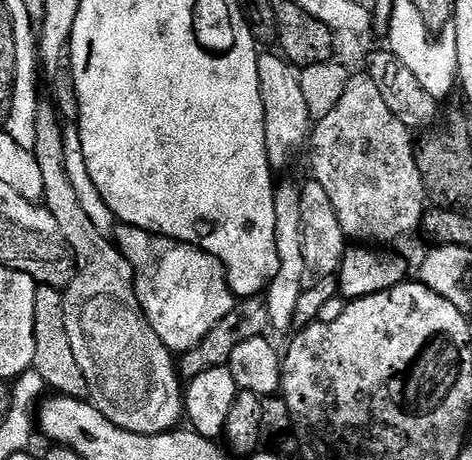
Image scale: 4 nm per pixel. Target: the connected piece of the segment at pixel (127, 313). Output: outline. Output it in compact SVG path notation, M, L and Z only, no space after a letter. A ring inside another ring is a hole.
M39 102L36 109L36 145L33 153L40 165L40 173L44 176L44 206L52 213L52 217L56 217L80 264L62 295L68 340L72 343L76 363L87 378L89 402L100 409L100 413L104 413L104 417L108 417L112 425L128 433L162 435L166 431L175 430L181 424L178 422L183 422L184 419L184 383L179 376L175 356L158 336L157 326L142 311L141 303L134 292L133 265L111 242L107 232L96 229L94 222L88 218L87 211L80 206L80 197L76 197L76 189L72 189L72 181L66 168L64 120L53 102Z

